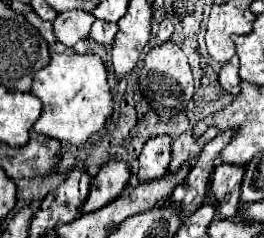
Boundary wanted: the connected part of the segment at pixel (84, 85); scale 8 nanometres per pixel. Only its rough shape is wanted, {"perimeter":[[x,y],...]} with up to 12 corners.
{"perimeter":[[52,54],[34,130],[84,146],[114,112],[96,54]]}

